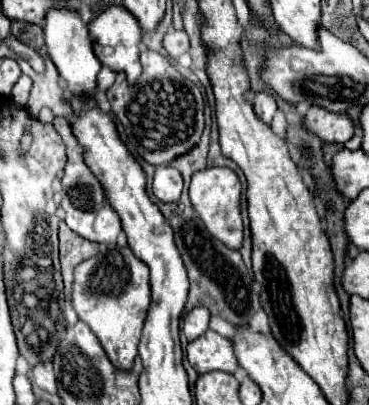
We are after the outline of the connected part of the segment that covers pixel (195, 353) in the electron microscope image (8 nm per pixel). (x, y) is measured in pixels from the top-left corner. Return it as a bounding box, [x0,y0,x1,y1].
[187,329,239,375]

